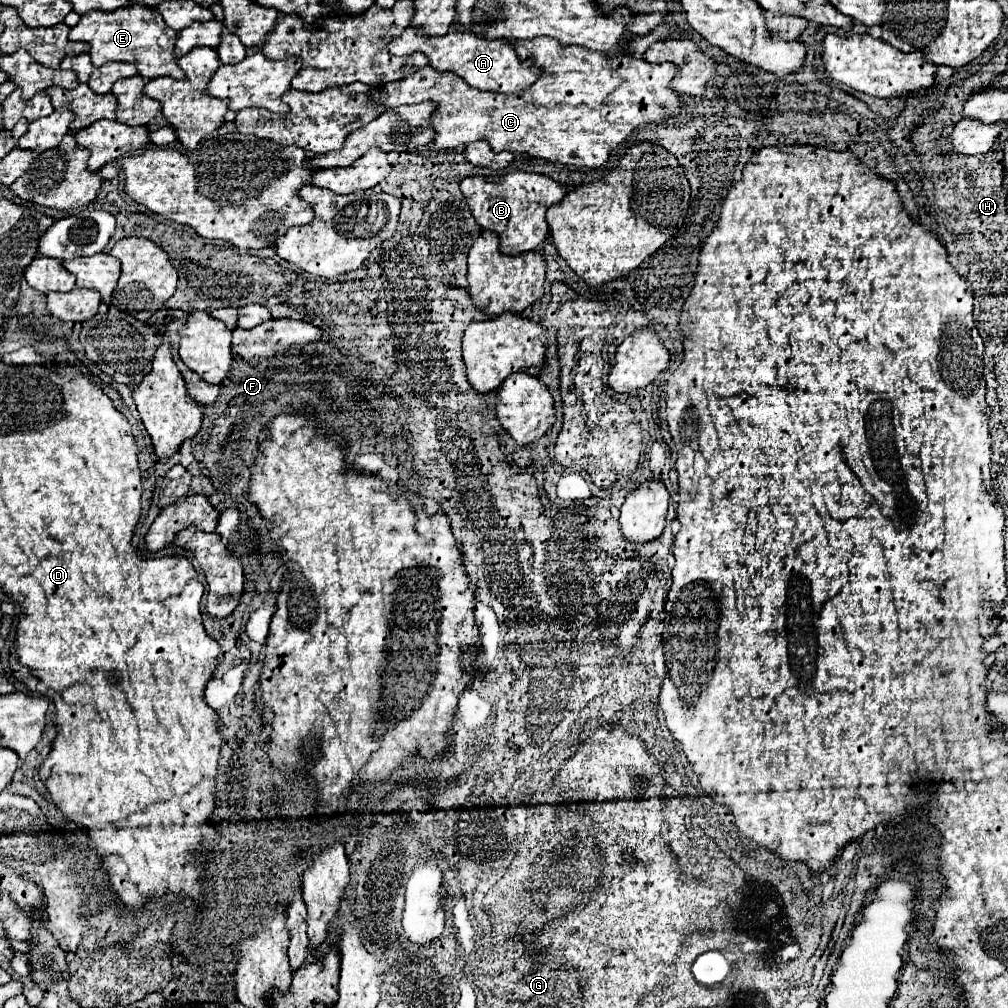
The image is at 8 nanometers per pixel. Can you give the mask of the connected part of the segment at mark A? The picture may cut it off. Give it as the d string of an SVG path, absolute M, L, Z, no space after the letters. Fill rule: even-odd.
M407 28L401 36L393 38L387 44L387 50L395 56L409 56L421 52L429 58L429 66L441 72L453 72L461 76L469 86L489 92L519 92L537 82L541 70L533 66L531 60L521 62L515 54L515 48L507 40L485 40L467 30L449 30L445 36L423 36L415 28Z

